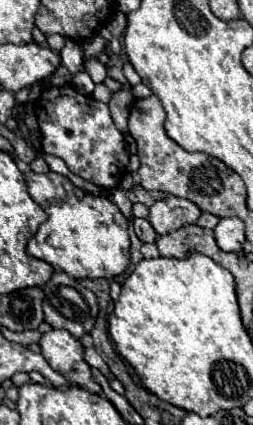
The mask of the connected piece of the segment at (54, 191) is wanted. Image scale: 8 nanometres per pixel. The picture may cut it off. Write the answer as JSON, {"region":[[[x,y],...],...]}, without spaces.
{"region":[[[27,171],[25,181],[31,199],[47,213],[47,221],[27,243],[29,255],[63,269],[67,275],[73,275],[73,279],[113,279],[127,269],[129,221],[111,199],[83,193],[69,179],[51,171],[47,175]]]}

